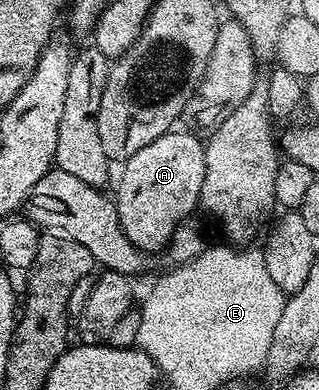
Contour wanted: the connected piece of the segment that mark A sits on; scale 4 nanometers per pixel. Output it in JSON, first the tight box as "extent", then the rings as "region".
{"extent":[118,129,206,253],"region":[[[171,129],[156,137],[152,145],[144,145],[140,153],[121,164],[122,176],[118,179],[118,216],[120,225],[142,251],[153,253],[169,248],[170,238],[178,224],[185,223],[199,206],[200,189],[204,185],[206,144],[186,131]]]}

